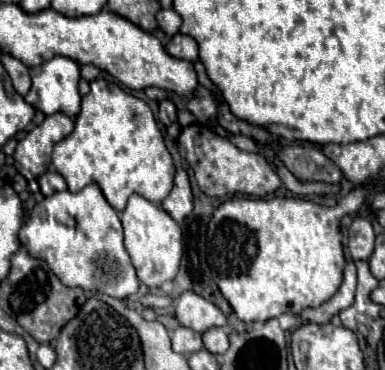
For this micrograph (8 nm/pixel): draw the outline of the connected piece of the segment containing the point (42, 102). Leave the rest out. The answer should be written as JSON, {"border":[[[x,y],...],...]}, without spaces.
{"border":[[[53,57],[37,67],[29,69],[31,79],[33,79],[33,87],[31,91],[25,95],[25,101],[43,111],[45,115],[53,115],[53,113],[65,113],[67,117],[75,119],[81,111],[81,93],[79,93],[79,63],[69,59],[69,57]]]}

